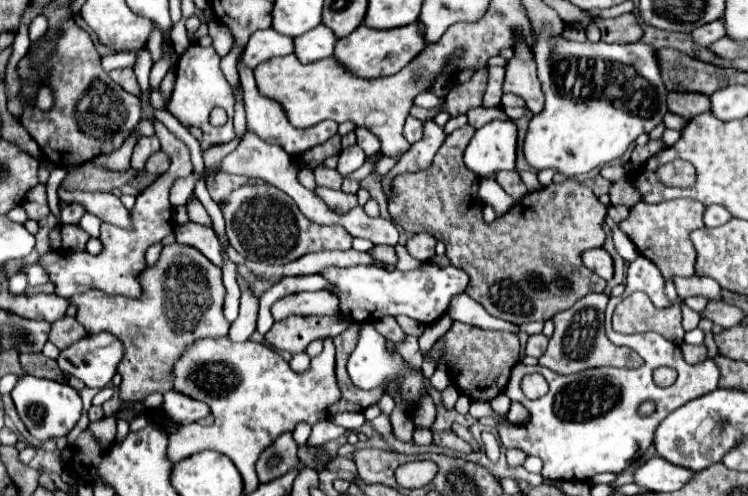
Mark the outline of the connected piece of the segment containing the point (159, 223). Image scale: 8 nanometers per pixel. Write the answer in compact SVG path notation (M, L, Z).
M162 122L154 124L156 128L156 136L160 140L162 150L166 150L166 154L170 154L172 164L170 170L166 174L162 174L150 188L146 188L144 192L140 192L136 196L136 204L130 210L130 218L132 218L132 228L124 230L112 224L102 224L102 232L100 232L100 242L102 242L102 254L92 256L86 252L46 252L40 256L38 264L50 274L50 282L56 286L56 294L70 298L74 294L82 294L90 288L102 290L108 296L132 296L138 298L142 294L140 290L140 282L138 282L138 274L146 268L146 250L148 246L160 242L162 238L166 238L172 228L170 222L174 222L174 208L168 200L170 188L174 184L174 180L188 176L192 172L192 162L190 162L190 150L188 146L176 136L172 134Z

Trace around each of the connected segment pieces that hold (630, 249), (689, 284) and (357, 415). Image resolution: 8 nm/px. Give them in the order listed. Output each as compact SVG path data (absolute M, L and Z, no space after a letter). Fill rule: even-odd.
M608 218L606 220L606 224L612 228L612 232L614 232L614 244L616 244L616 250L618 250L618 254L626 260L626 262L634 262L638 256L640 256L640 252L638 252L638 248L632 244L632 240Z
M674 276L672 278L678 296L688 298L688 296L708 296L710 300L720 300L720 286L718 282L714 282L714 278L706 278L706 276Z
M346 412L346 414L336 414L336 416L332 416L330 418L334 424L338 424L338 426L342 426L342 428L346 428L346 430L356 430L356 428L360 428L364 422L366 422L366 418L364 418L364 414L362 412Z

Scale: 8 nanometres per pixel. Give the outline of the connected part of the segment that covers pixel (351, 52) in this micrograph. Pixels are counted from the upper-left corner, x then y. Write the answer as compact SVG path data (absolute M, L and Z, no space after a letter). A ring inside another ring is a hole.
M412 22L406 26L398 26L394 30L374 30L368 26L358 26L350 36L340 38L334 50L334 56L354 74L364 78L378 78L390 76L400 72L416 54L424 50L424 34L420 32L420 24ZM392 60L392 64L388 62Z

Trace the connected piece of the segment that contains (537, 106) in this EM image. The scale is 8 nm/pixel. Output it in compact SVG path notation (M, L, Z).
M516 36L516 38L518 38L518 44L516 44L516 48L514 48L516 56L514 56L514 58L510 60L510 64L506 66L504 92L514 92L514 94L522 96L522 98L526 100L526 108L536 116L536 114L540 114L542 108L544 108L544 94L542 94L542 90L540 90L540 82L538 82L538 76L536 76L536 62L532 60L534 54L530 52L530 48L526 48L526 44L520 42L520 36Z

